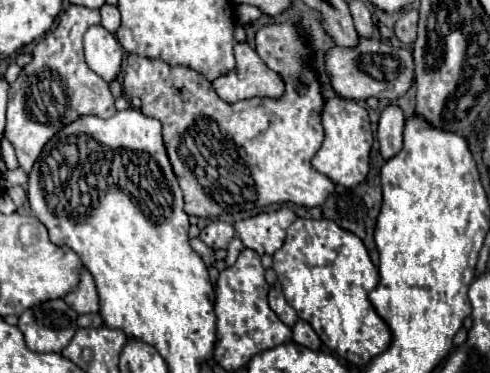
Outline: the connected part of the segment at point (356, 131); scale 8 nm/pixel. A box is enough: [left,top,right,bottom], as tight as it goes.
[311,98,373,188]

